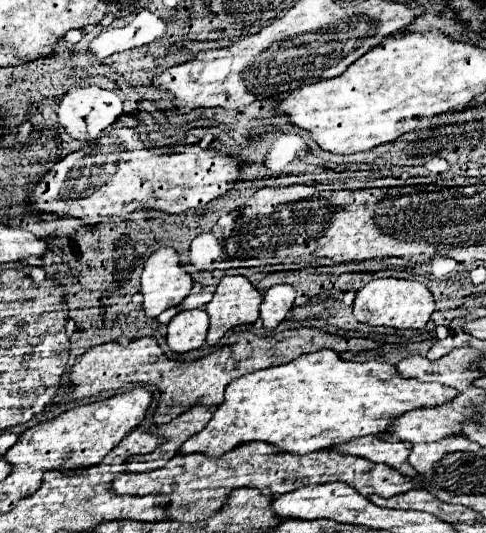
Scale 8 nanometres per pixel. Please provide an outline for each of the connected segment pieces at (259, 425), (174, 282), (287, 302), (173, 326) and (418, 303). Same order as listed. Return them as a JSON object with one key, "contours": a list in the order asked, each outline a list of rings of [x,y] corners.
{"contours":[[[[322,349],[316,353],[308,353],[304,357],[298,357],[290,361],[288,365],[260,369],[230,383],[226,387],[226,399],[214,411],[212,421],[206,425],[204,431],[190,437],[180,447],[180,453],[182,455],[204,453],[204,455],[220,457],[226,451],[242,443],[250,443],[250,441],[264,441],[292,455],[324,451],[324,449],[330,449],[340,443],[348,443],[364,435],[374,435],[374,437],[382,435],[390,431],[398,415],[404,415],[420,407],[438,407],[442,403],[456,399],[456,395],[458,395],[456,389],[444,387],[440,383],[422,383],[418,379],[406,379],[390,363],[342,361],[338,353],[334,353],[332,349]]],[[[172,247],[154,251],[146,263],[140,279],[140,293],[144,295],[144,313],[158,317],[162,311],[176,307],[190,295],[192,277],[180,265],[180,255]]],[[[274,285],[264,293],[260,305],[260,319],[264,321],[264,327],[268,331],[276,329],[286,319],[286,313],[292,309],[294,297],[296,291],[288,285]]],[[[204,309],[182,311],[168,323],[166,343],[172,353],[188,353],[204,345],[206,331],[208,331],[208,313]]],[[[374,279],[364,289],[356,293],[354,301],[354,317],[360,323],[368,325],[384,325],[394,329],[424,329],[434,313],[434,299],[426,285],[418,281],[406,279]]]]}

